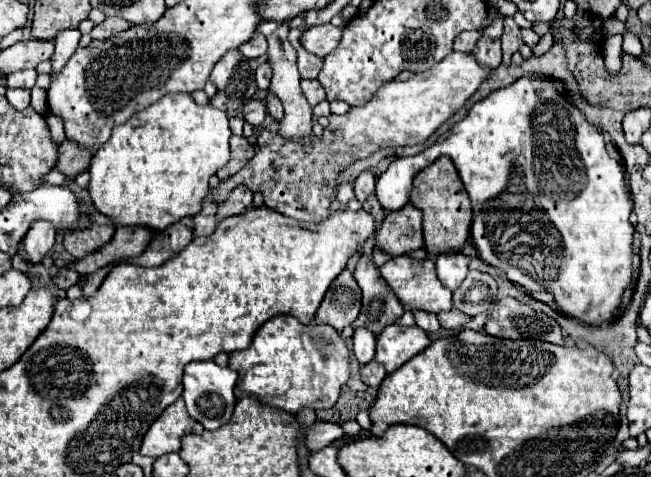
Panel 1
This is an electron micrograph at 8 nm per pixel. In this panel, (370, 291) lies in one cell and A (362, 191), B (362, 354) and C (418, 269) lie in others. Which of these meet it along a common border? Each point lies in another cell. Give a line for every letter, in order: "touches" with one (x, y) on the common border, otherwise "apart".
A: apart
B: touches (368, 329)
C: touches (392, 289)

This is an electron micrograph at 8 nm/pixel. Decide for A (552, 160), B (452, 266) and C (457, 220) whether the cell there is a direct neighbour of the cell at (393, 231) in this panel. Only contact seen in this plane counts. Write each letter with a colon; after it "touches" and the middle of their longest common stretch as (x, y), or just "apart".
A: touches (397, 209)
B: apart
C: touches (421, 221)

